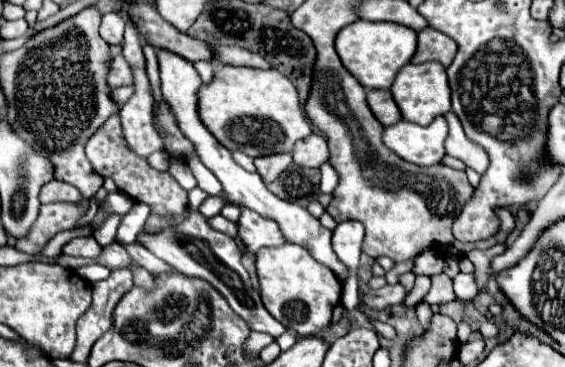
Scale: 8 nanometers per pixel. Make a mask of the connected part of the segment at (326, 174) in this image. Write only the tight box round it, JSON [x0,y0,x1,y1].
[320,164,338,194]

